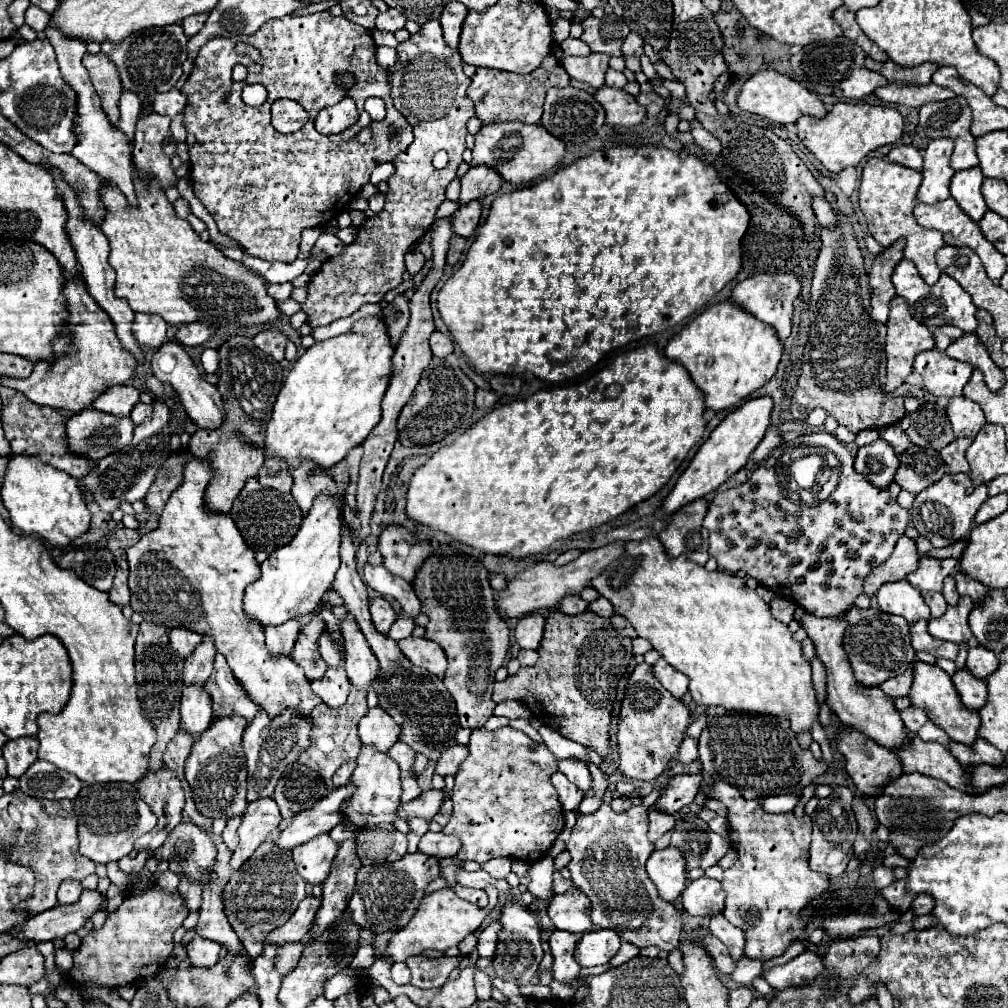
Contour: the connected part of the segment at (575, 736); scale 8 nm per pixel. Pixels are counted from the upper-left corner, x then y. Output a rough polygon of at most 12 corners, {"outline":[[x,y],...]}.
{"outline":[[594,612],[546,616],[540,658],[494,702],[520,700],[610,754],[632,638]]}

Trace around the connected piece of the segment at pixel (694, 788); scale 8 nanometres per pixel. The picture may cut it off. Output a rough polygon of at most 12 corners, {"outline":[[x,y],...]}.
{"outline":[[702,774],[670,778],[654,802],[664,814],[678,814],[698,794]]}

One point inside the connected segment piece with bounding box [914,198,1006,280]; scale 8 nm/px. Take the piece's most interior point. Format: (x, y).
(959, 230)

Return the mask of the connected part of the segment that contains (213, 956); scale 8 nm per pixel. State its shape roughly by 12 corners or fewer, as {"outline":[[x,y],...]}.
{"outline":[[196,936],[188,946],[192,968],[212,968],[220,946]]}

